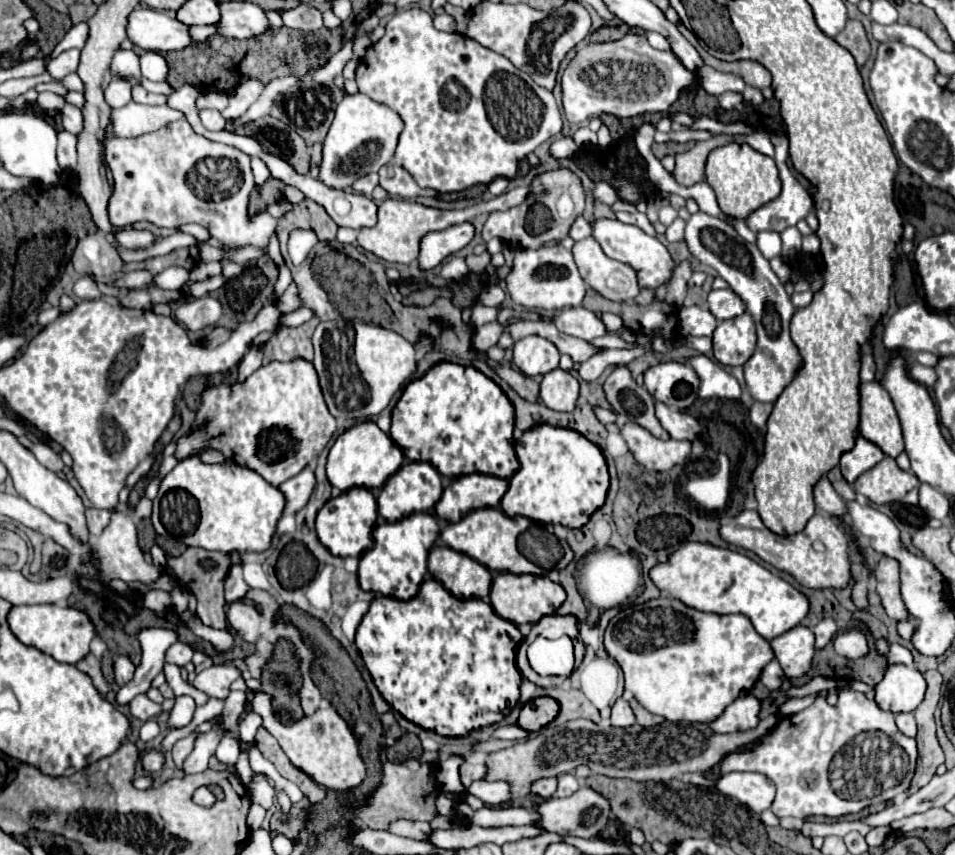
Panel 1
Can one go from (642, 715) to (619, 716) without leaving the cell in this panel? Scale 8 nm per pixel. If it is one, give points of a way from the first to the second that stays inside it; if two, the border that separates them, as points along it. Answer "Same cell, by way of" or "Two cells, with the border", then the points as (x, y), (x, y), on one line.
Two cells, with the border (627, 697), (629, 705), (631, 706), (633, 713), (635, 714), (636, 724)

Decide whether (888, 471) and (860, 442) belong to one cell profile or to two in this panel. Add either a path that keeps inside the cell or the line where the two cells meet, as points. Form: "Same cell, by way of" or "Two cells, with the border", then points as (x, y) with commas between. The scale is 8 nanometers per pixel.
Two cells, with the border (852, 484), (859, 475), (878, 465), (879, 461), (882, 461), (886, 456)

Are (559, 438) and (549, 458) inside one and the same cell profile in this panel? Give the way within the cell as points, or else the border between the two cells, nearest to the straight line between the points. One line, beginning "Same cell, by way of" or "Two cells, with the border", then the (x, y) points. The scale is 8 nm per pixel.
Same cell, by way of (552, 443)

